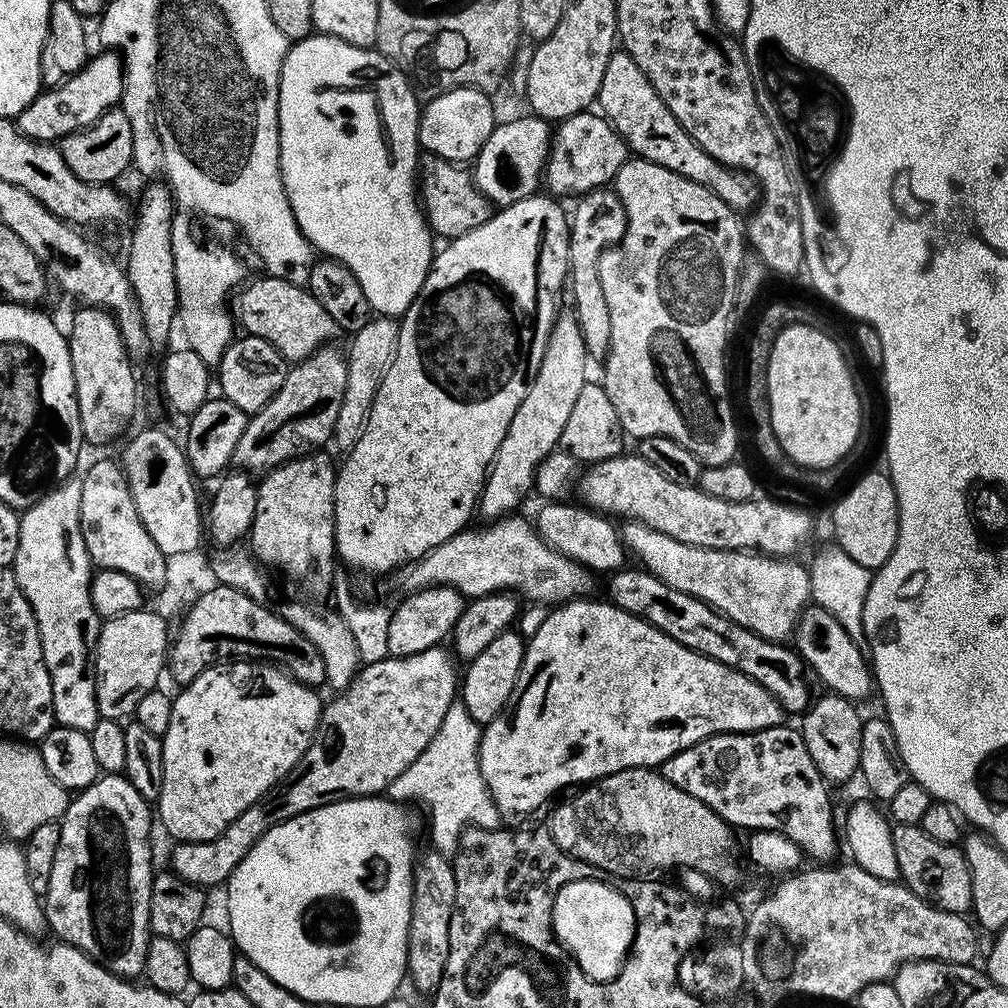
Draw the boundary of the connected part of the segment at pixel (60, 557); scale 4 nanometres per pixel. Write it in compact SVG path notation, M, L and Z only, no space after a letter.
M69 478L23 509L18 554L10 567L38 622L42 654L46 658L46 670L50 670L50 687L54 690L57 725L90 733L102 718L98 710L94 667L94 649L102 618L92 605L94 565L82 538L81 506L80 480Z

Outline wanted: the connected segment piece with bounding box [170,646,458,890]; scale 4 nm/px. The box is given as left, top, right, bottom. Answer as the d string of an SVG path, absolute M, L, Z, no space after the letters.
M444 646L427 648L413 656L388 656L376 660L373 664L365 663L352 684L335 698L323 705L320 714L320 726L312 745L302 754L302 758L288 772L286 782L271 788L259 802L250 806L218 838L206 842L173 843L171 871L181 876L186 882L196 884L205 890L211 890L215 884L223 885L246 858L250 846L266 834L274 825L286 822L298 814L306 814L315 808L333 804L339 800L354 800L358 796L380 796L387 793L390 782L430 746L430 738L438 734L446 710L458 700L458 672L453 653Z

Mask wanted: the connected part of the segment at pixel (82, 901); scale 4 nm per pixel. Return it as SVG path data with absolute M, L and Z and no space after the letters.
M123 774L101 775L92 785L83 789L79 794L71 797L67 810L64 811L62 819L59 821L60 837L58 838L58 854L54 854L54 870L50 874L50 886L48 892L42 898L44 905L44 917L48 919L48 928L53 932L57 941L74 946L82 950L92 960L97 960L103 968L108 968L115 976L125 978L136 978L144 971L146 962L146 950L150 939L150 890L152 889L152 840L148 835L152 832L152 820L154 824L154 808L149 801L144 799L138 790L129 782L128 777Z

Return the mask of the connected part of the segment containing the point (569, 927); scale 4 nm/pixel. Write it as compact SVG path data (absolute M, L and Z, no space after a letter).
M581 879L567 883L555 896L552 911L552 928L560 944L575 958L579 968L596 983L613 980L622 969L636 931L635 905L618 889L606 884L603 879Z

